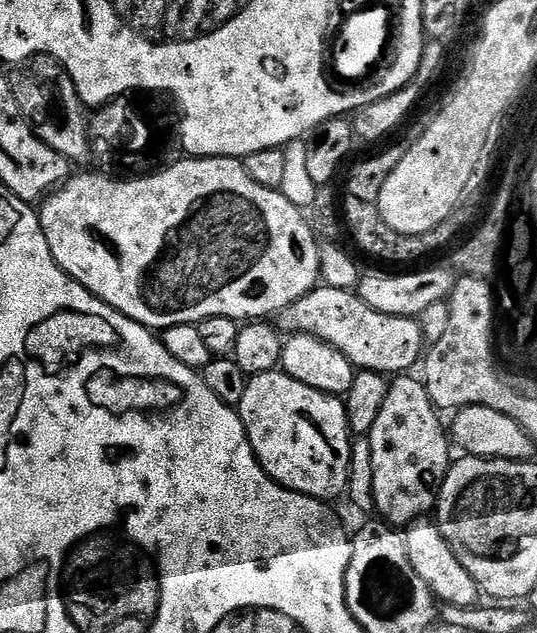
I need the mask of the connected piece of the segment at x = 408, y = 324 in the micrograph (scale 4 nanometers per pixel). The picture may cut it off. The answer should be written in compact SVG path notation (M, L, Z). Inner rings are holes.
M316 287L278 314L277 321L278 328L288 334L311 333L321 338L341 351L359 371L369 369L384 375L403 375L414 370L411 368L425 353L423 332L416 318L373 311L369 303L360 299L358 292L349 289Z

